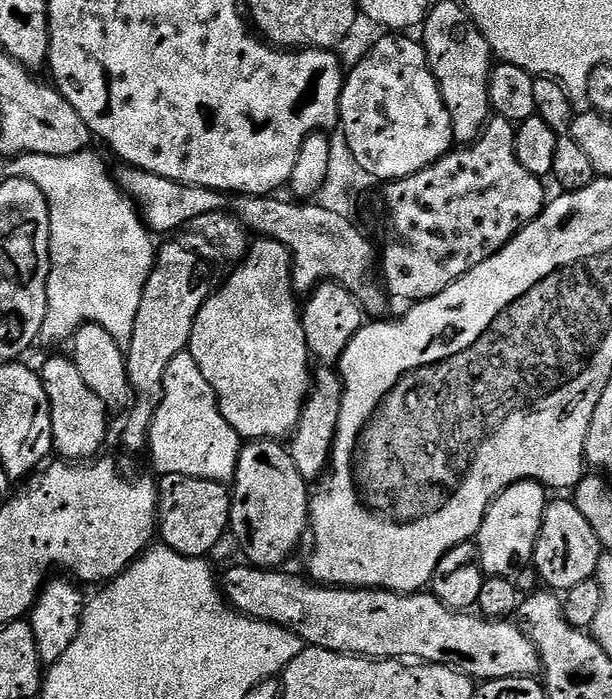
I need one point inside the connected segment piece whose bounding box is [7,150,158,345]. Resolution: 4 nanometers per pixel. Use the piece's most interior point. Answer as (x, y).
(100, 255)

